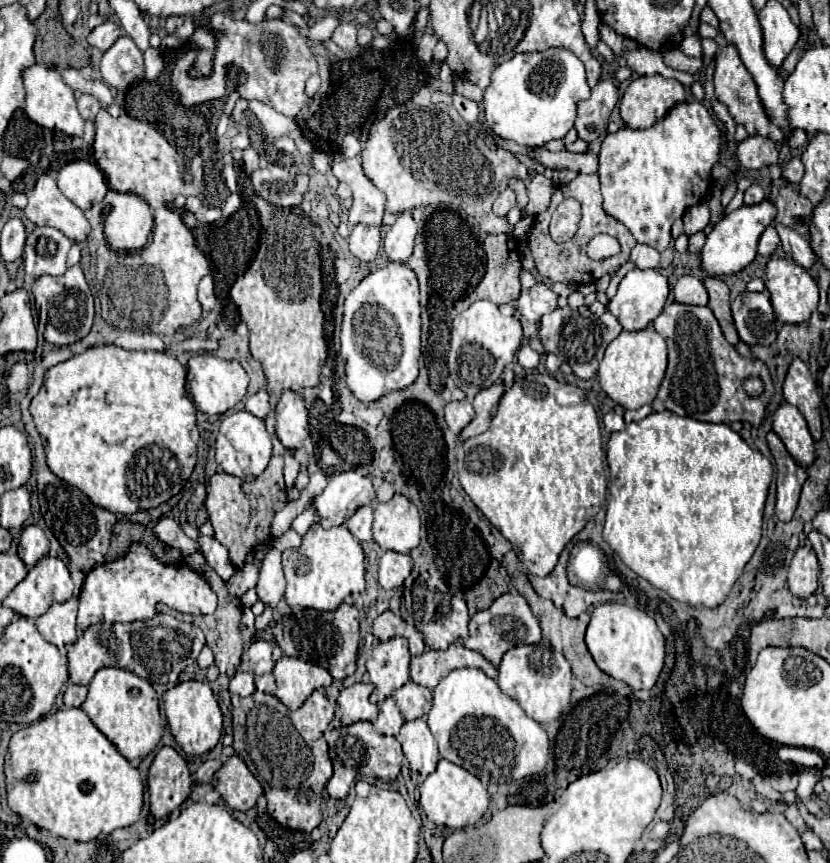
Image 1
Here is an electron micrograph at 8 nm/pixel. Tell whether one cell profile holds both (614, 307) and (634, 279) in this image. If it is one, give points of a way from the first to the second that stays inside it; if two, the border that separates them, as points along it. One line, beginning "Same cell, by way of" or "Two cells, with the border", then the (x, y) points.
Same cell, by way of (625, 293)

